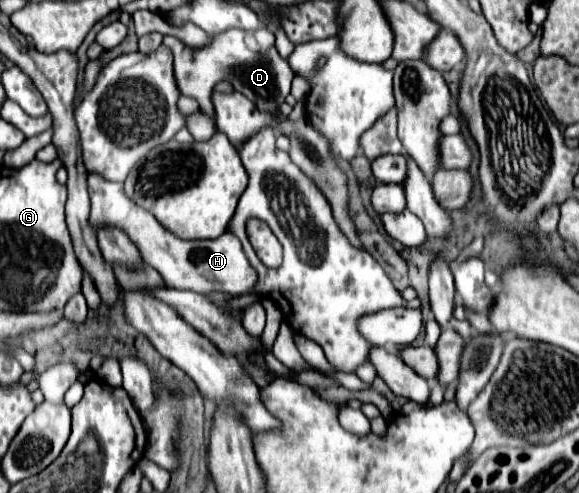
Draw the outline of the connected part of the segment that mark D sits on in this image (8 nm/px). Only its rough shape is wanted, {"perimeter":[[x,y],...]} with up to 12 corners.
{"perimeter":[[229,28],[209,46],[163,44],[183,96],[215,115],[221,80],[277,110],[293,70],[269,28]]}

